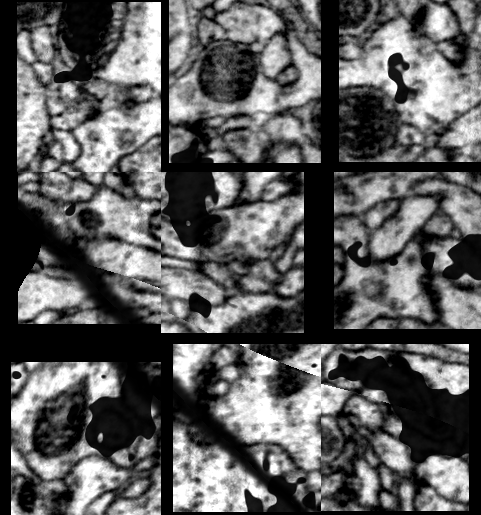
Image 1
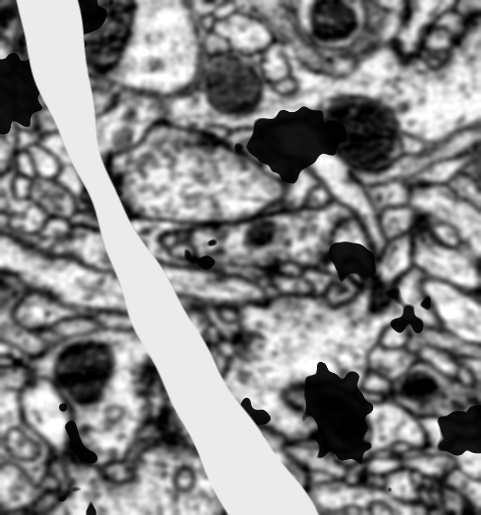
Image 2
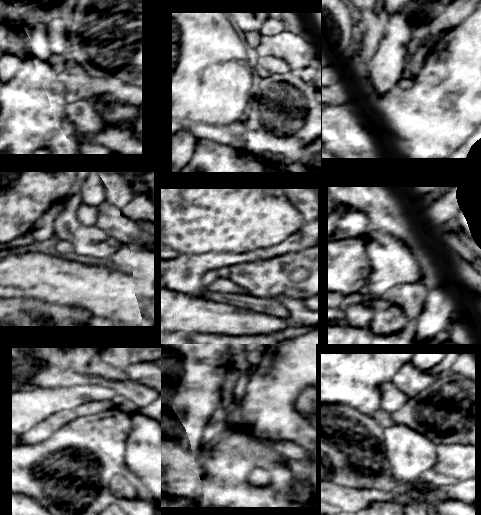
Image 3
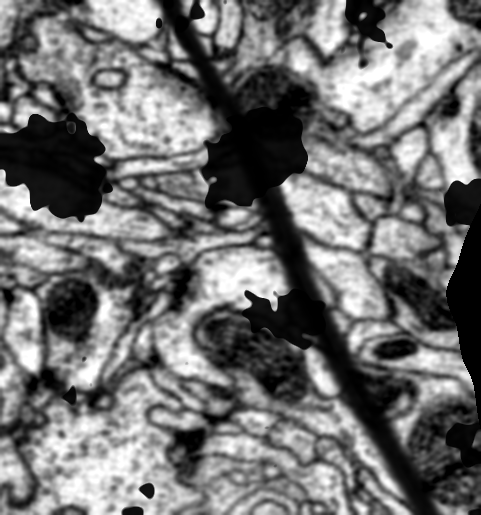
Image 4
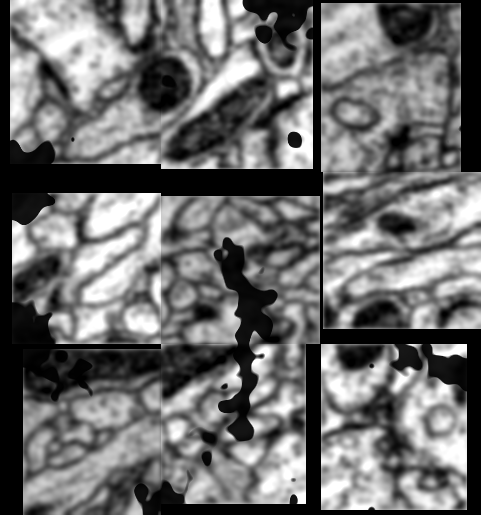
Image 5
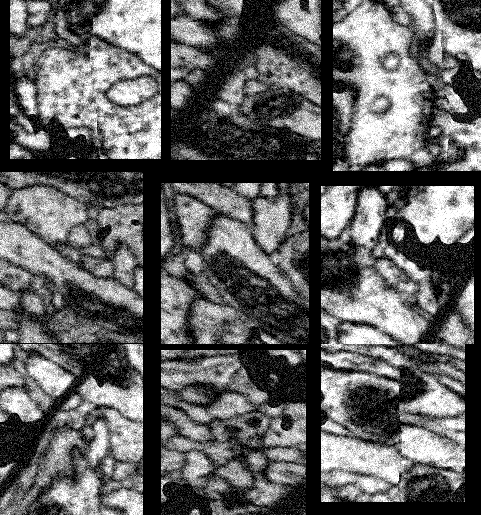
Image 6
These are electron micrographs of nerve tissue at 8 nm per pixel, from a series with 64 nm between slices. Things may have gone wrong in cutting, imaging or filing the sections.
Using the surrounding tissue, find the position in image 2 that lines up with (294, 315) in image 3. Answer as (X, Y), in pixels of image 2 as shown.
(266, 282)

